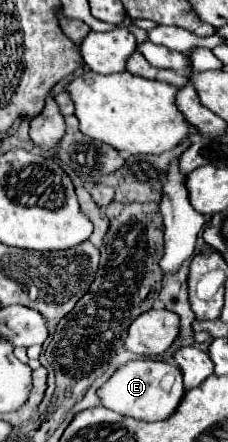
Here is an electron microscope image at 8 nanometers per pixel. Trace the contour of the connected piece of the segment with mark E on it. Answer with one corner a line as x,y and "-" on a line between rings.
131,360
115,370
115,374
97,390
101,406
121,414
131,416
145,422
157,422
169,418
175,408
179,406
181,398
185,394
181,372
177,366
161,362
161,360

